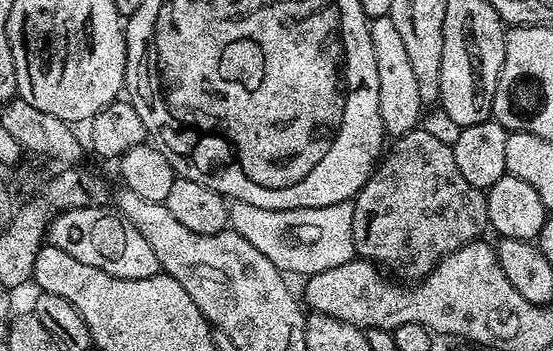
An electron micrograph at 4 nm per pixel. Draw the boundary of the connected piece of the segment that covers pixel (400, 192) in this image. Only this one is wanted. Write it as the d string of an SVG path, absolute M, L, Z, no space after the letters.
M424 126L395 137L393 144L396 145L387 149L386 155L372 171L372 177L354 197L354 246L359 259L370 260L384 270L392 268L391 275L401 281L419 282L435 270L442 258L485 235L488 228L486 195L481 189L470 186L459 172L451 143L427 132Z

